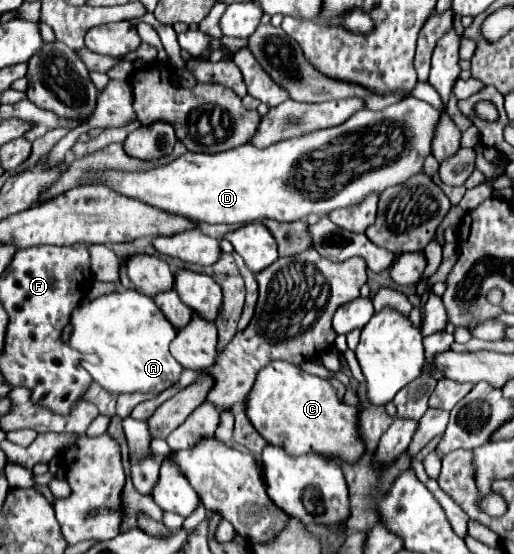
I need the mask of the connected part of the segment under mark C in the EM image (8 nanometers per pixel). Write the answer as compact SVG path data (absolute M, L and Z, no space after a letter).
M272 361L258 375L252 391L248 393L246 415L256 431L274 445L282 445L290 455L304 455L310 451L322 453L326 457L340 457L344 461L358 461L364 453L364 441L358 435L358 411L352 405L344 405L330 381L306 373L300 365L288 361Z

